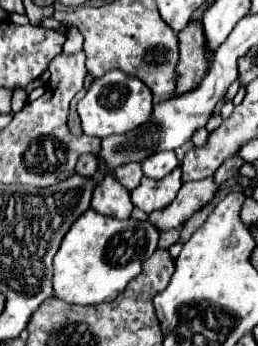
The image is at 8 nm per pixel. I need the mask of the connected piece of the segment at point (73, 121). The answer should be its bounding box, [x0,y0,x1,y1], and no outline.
[68,89,86,135]

